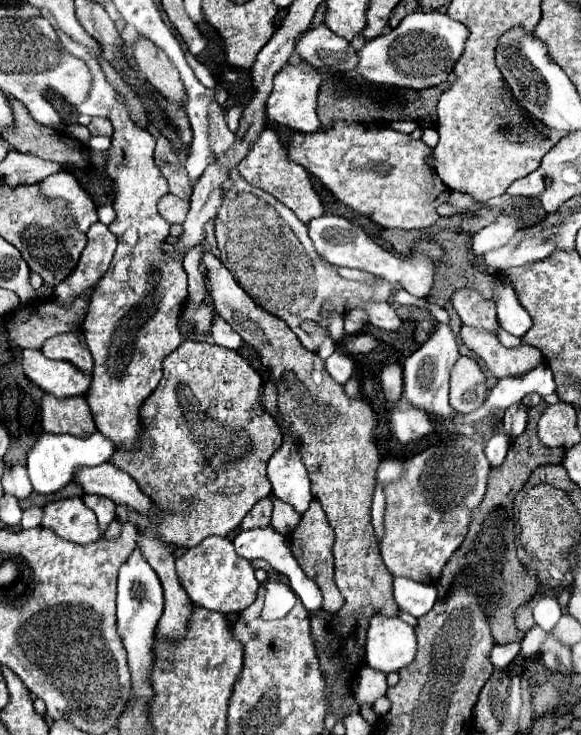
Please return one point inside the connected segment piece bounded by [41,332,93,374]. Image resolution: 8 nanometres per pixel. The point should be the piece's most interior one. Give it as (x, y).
(73, 348)

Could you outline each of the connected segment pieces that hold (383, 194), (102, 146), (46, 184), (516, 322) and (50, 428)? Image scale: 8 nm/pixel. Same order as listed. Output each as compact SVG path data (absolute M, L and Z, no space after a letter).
M335 122L331 128L319 128L313 134L293 134L289 144L289 158L303 168L307 168L319 182L335 194L343 204L355 212L369 216L383 228L403 228L403 230L423 230L439 220L437 206L449 202L451 190L437 180L435 170L427 164L431 148L423 140L413 140L409 134L395 132L393 128L367 128L363 124L343 124Z
M93 136L87 142L87 148L93 150L93 152L105 152L109 146L111 146L111 140L105 138L105 136Z
M59 170L47 176L39 188L45 198L61 198L65 202L65 214L73 220L79 232L87 232L89 226L97 222L97 208L93 200L71 172Z
M499 276L493 290L495 290L495 304L497 304L499 326L505 332L521 338L531 328L531 316L519 304L511 280L507 276Z
M45 394L41 402L41 418L43 430L49 434L73 434L87 438L97 430L89 404L83 396L55 398Z

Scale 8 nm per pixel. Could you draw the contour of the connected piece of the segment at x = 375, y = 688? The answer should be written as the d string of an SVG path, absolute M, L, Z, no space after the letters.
M363 666L357 672L355 678L355 700L359 704L359 708L363 706L373 706L377 698L385 696L387 692L387 682L385 682L385 674L379 670L373 670L369 666Z

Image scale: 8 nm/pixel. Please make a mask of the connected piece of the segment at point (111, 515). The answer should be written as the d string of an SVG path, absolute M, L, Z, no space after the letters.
M85 494L83 502L95 512L95 516L99 520L99 532L103 534L107 530L107 526L117 518L115 502L105 496L97 496L97 494Z

